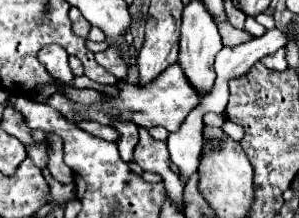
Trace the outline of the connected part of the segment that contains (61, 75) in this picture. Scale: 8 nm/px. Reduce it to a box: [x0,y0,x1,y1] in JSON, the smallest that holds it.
[37,45,75,83]

